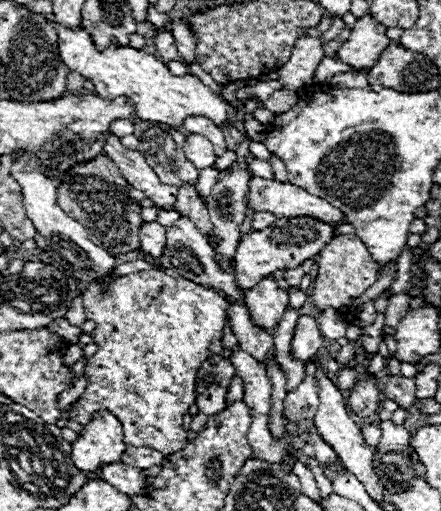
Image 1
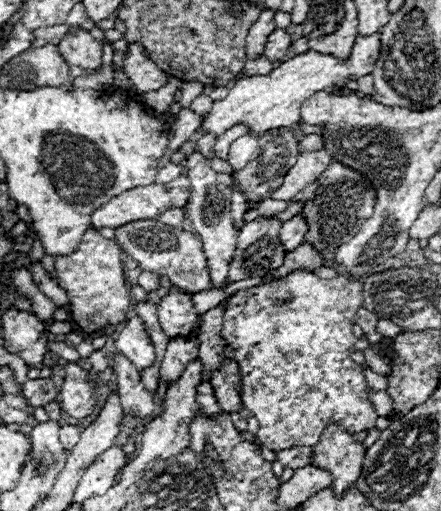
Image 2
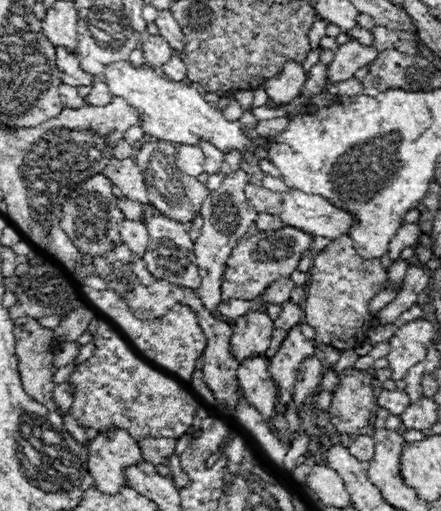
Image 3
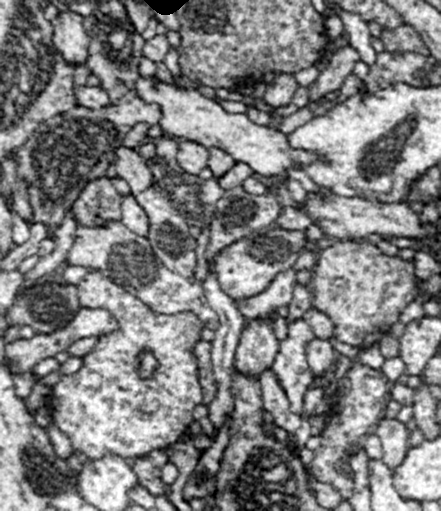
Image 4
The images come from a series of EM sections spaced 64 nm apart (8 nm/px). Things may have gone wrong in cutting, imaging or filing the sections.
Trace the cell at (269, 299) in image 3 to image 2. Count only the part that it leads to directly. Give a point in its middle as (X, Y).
(148, 280)

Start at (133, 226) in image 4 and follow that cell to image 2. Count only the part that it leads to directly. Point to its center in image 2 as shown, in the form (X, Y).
(292, 233)

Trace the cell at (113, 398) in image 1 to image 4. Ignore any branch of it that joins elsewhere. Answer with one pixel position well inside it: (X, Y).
(105, 408)

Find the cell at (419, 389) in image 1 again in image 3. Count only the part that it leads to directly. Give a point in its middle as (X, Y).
(429, 388)

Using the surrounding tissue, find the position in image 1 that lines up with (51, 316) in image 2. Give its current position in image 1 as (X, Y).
(389, 316)

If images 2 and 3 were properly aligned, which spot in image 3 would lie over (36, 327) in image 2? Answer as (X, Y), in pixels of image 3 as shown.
(396, 335)

